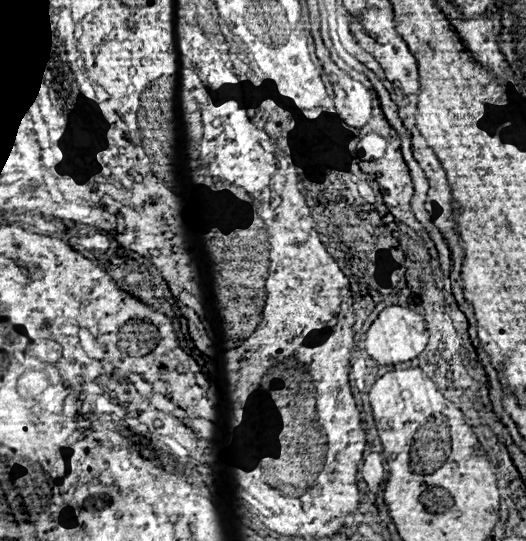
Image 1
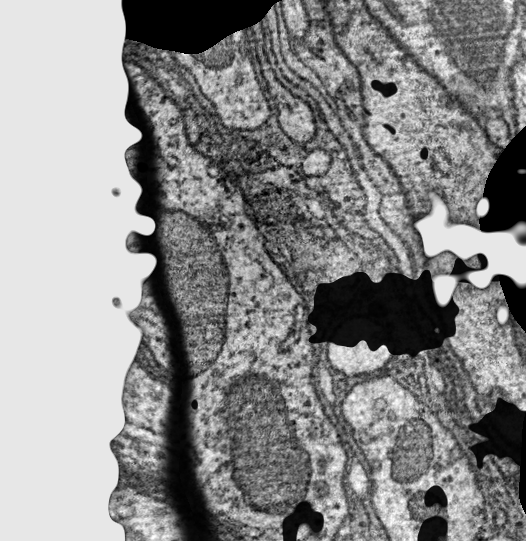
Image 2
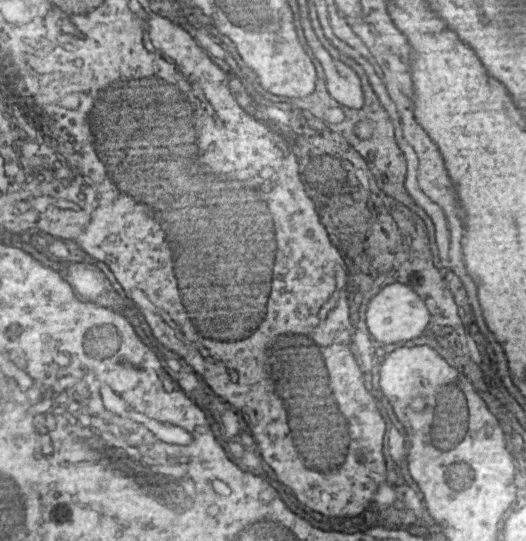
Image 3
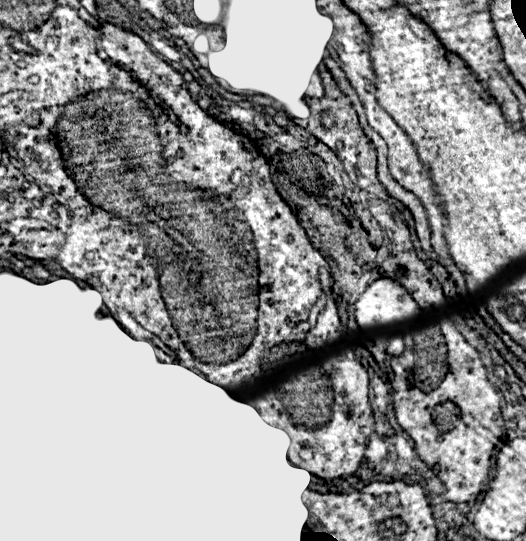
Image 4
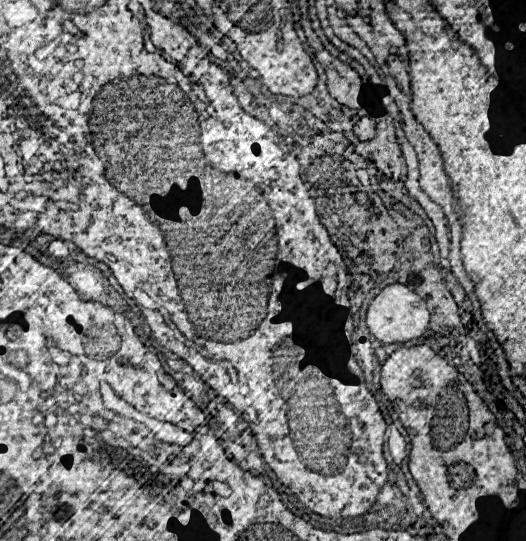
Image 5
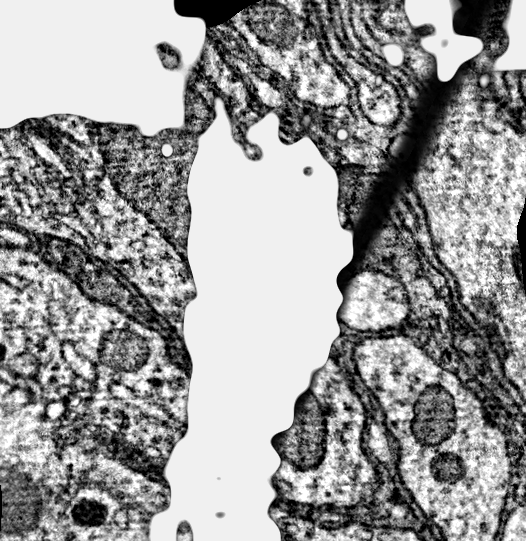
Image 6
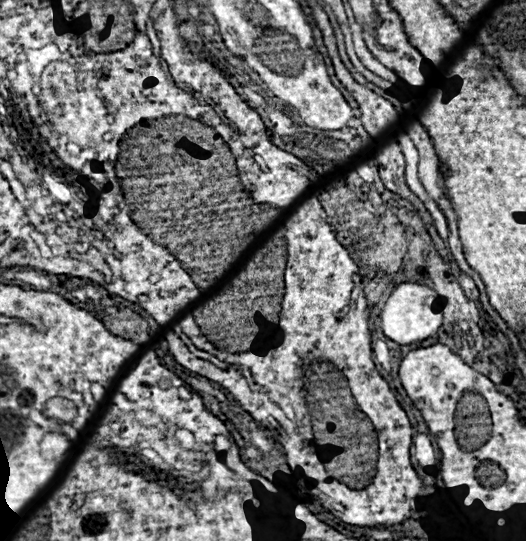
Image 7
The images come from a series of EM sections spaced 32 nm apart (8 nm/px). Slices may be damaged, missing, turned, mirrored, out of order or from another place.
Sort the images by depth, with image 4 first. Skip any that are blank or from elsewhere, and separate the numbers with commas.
4, 3, 5, 2, 1, 7, 6

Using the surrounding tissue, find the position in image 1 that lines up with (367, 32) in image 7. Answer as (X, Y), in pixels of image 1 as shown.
(352, 15)

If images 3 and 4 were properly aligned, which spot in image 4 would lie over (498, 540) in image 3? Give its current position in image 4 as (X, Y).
(493, 476)

